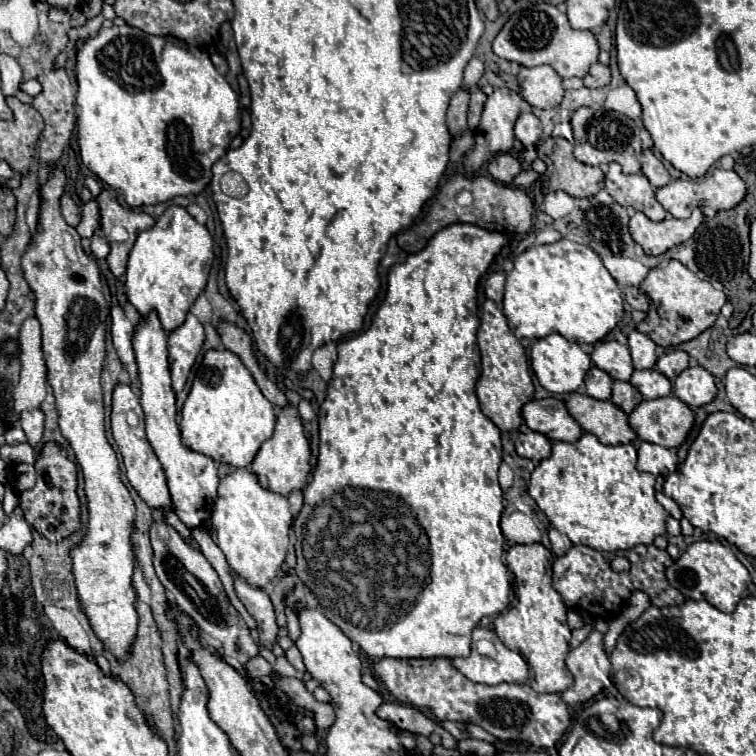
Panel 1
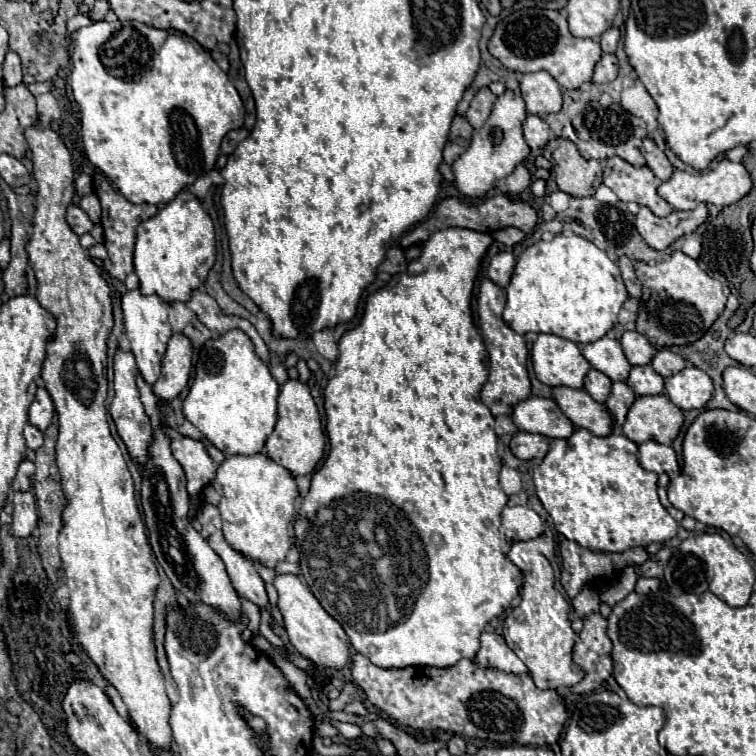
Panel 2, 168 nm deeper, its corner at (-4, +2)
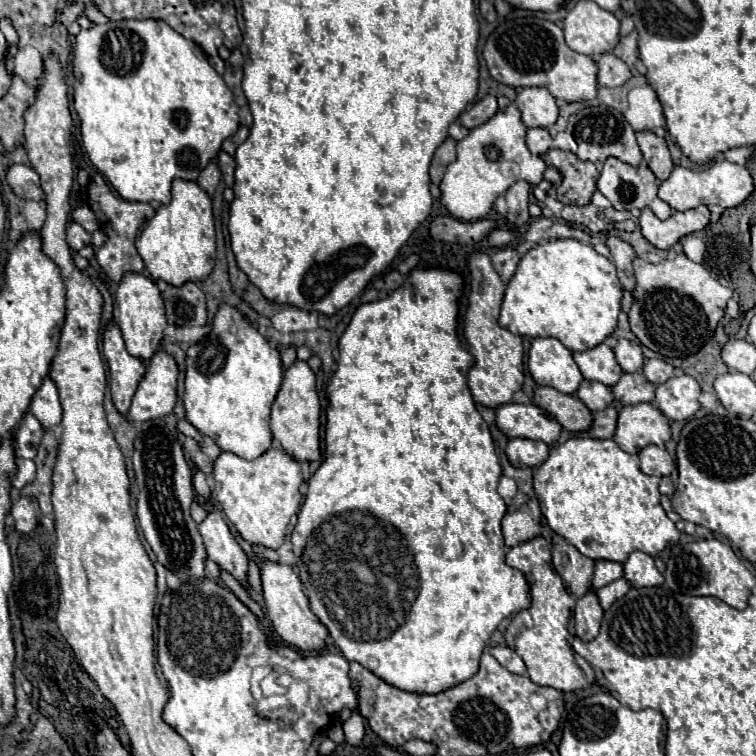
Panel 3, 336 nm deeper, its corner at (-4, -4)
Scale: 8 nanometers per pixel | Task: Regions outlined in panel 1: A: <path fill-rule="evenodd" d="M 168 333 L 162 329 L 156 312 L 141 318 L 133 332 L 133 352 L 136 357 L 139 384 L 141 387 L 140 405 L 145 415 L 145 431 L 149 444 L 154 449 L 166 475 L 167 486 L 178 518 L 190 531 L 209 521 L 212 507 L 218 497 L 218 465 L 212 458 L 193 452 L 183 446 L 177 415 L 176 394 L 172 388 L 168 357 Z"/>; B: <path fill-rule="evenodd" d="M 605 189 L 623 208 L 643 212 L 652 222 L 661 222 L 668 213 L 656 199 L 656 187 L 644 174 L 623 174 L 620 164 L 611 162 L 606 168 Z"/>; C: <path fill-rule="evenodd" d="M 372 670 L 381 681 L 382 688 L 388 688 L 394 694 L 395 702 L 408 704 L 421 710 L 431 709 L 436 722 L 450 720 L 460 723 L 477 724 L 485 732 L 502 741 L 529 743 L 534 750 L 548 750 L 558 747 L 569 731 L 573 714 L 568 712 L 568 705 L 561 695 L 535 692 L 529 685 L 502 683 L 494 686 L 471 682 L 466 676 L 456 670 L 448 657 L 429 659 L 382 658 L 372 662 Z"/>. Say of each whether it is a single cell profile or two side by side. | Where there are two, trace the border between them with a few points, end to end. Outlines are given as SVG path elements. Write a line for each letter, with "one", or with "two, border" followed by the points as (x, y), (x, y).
A: one
B: one
C: one

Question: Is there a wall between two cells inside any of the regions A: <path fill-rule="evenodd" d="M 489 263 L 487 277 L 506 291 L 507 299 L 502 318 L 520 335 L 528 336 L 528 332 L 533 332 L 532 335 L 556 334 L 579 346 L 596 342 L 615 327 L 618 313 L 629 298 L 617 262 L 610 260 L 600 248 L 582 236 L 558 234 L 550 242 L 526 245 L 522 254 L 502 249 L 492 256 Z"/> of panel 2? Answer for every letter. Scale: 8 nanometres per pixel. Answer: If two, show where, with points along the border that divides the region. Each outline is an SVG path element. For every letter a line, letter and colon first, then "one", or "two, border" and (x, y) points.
A: two, border (517, 254), (511, 277), (505, 287)

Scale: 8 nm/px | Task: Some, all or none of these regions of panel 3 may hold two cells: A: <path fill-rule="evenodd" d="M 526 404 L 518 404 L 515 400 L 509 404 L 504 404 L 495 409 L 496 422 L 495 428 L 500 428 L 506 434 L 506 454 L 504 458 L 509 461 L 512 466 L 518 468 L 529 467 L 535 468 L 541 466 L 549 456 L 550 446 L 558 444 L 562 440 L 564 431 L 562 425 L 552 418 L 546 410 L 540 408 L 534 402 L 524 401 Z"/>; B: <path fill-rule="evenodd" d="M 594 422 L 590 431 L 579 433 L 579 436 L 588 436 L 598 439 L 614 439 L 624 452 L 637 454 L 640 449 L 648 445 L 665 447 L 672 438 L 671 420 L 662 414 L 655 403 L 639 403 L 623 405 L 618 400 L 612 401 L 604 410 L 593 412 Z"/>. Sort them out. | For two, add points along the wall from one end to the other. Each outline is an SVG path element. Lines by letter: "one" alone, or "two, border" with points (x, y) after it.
A: two, border (506, 440), (511, 437), (527, 437), (544, 441), (549, 446)
B: two, border (623, 405), (619, 409), (617, 416), (614, 438)

